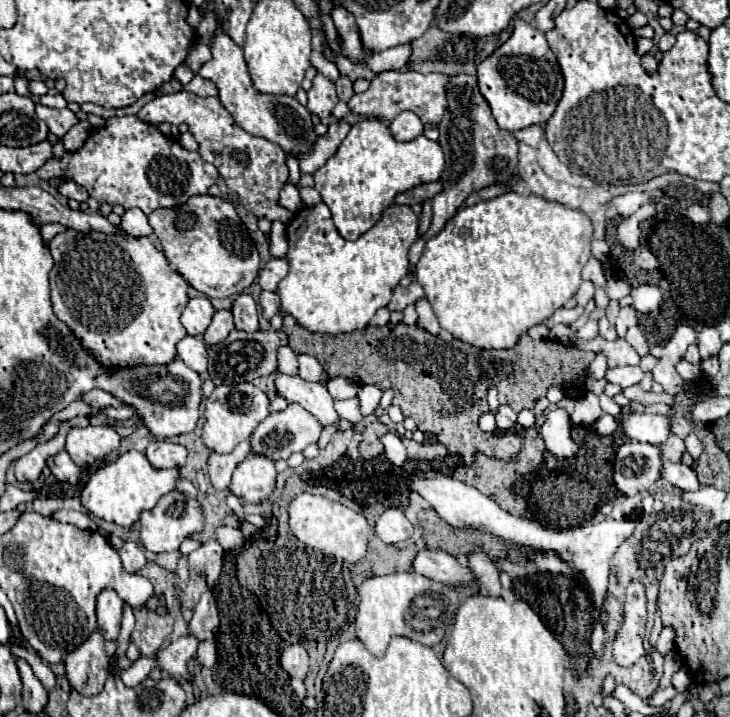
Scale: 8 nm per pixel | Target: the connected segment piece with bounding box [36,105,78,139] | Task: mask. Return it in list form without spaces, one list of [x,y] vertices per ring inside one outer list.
[[[36,105],[36,115],[42,121],[46,121],[50,133],[58,135],[58,139],[62,139],[66,135],[66,131],[78,123],[78,117],[70,109],[52,109],[52,107],[44,107],[44,105]]]

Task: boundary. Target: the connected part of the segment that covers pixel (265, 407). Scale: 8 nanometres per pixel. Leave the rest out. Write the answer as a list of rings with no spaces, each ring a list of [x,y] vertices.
[[[252,383],[238,385],[220,385],[212,391],[204,407],[204,427],[202,439],[204,445],[216,453],[230,453],[240,441],[248,439],[254,429],[270,415],[270,401],[264,391]]]

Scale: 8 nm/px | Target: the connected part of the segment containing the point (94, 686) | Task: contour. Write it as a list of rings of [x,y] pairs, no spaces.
[[[100,631],[92,633],[78,649],[68,653],[64,663],[66,677],[78,693],[100,693],[106,677],[110,675],[110,659],[104,653],[104,637]]]

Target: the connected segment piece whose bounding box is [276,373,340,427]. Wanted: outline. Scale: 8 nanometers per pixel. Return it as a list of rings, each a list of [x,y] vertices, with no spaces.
[[[278,373],[276,389],[288,401],[296,401],[306,411],[310,411],[322,427],[338,425],[340,415],[332,407],[332,397],[324,383],[310,383],[310,381],[304,381],[302,377],[288,377]]]

